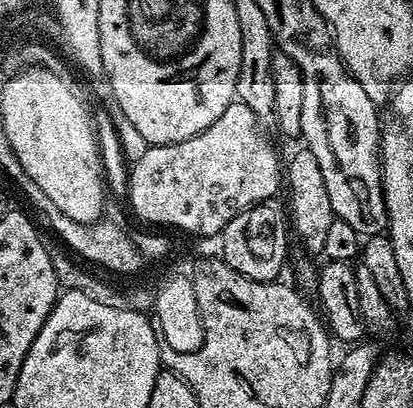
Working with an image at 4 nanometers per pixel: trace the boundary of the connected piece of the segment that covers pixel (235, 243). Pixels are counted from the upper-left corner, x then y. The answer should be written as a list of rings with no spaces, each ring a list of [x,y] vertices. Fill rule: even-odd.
[[[268,200],[259,202],[256,206],[251,206],[245,212],[241,212],[233,220],[229,220],[229,224],[223,229],[221,241],[223,241],[223,251],[221,257],[224,262],[229,264],[229,268],[233,268],[237,272],[241,272],[241,276],[245,276],[249,280],[257,280],[258,282],[273,282],[280,277],[279,274],[283,270],[283,261],[287,258],[287,234],[289,238],[289,214],[282,205],[278,206],[278,201]]]

